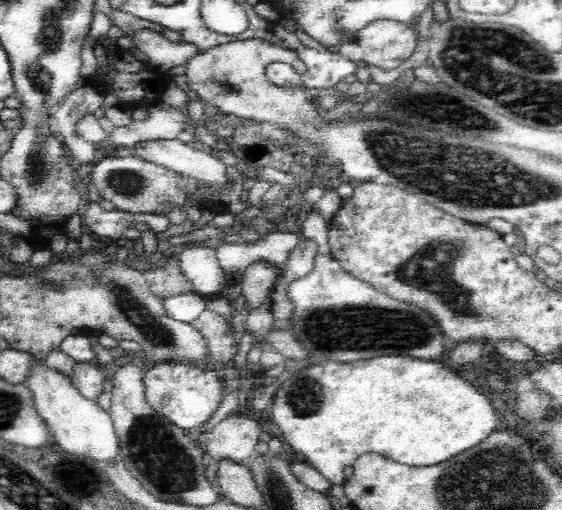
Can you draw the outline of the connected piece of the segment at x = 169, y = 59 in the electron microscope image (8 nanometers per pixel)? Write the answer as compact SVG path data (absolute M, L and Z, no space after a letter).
M145 27L133 31L131 38L139 51L149 57L147 65L162 72L166 72L173 65L187 63L189 58L193 57L199 50L194 43L173 44L165 39L163 34L145 29Z

